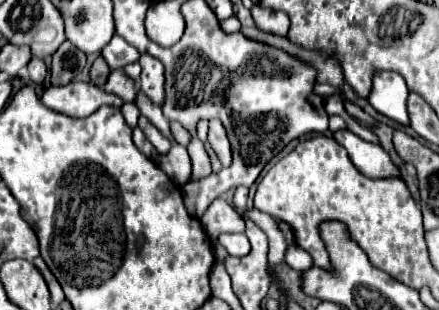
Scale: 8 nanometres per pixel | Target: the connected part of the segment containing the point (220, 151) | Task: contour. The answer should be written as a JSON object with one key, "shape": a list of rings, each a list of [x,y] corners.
{"shape":[[[210,119],[208,143],[212,145],[214,153],[222,161],[222,165],[228,167],[232,161],[232,153],[230,153],[230,143],[228,143],[228,137],[226,137],[226,131],[224,131],[224,125],[220,123],[220,119]]]}

